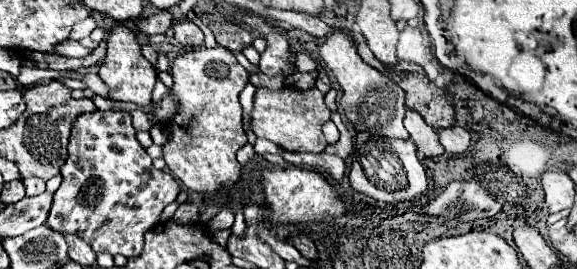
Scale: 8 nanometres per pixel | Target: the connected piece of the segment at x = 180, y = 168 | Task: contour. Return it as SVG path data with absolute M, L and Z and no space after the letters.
M197 48L183 52L175 58L171 66L173 76L173 96L179 100L179 110L173 116L173 120L167 124L169 128L169 142L163 146L163 158L167 162L167 168L171 174L189 190L193 192L209 192L215 194L223 186L231 186L239 180L239 162L235 158L235 152L247 144L247 134L241 126L241 114L243 108L239 104L239 92L249 82L249 72L237 62L235 54L227 48Z

